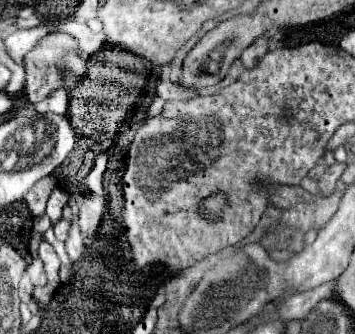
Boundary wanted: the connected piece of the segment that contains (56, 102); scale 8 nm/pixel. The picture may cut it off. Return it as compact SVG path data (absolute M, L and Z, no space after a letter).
M60 87L56 91L50 93L48 99L44 99L44 103L40 103L40 109L50 109L50 113L66 113L68 115L68 107L70 107L70 91L68 87Z

